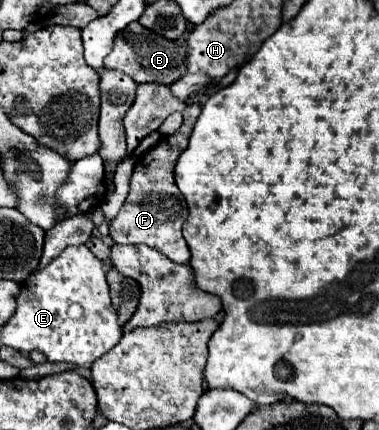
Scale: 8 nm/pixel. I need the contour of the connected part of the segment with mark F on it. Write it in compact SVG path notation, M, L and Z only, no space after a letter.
M197 103L187 105L187 109L183 111L185 119L183 119L183 125L179 127L179 131L169 135L169 139L163 139L161 143L157 143L157 147L153 147L145 153L145 159L141 157L141 161L137 161L137 165L133 169L133 177L131 177L129 195L127 195L121 211L109 225L109 235L115 243L121 243L121 245L145 243L145 245L161 251L165 257L169 257L175 263L183 263L183 265L189 263L191 253L181 235L181 225L187 219L187 205L185 205L185 197L181 195L179 187L175 185L173 169L175 169L179 155L187 147L187 141L191 137L191 129L199 117L199 111L201 111L201 107Z

